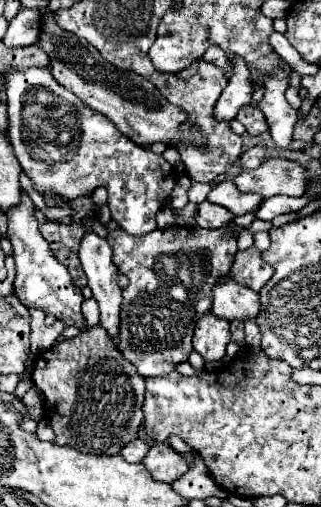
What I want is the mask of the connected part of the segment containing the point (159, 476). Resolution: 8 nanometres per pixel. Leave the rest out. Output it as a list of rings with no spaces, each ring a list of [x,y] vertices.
[[[166,443],[152,445],[142,463],[146,465],[146,469],[150,469],[152,479],[162,483],[172,483],[188,471],[186,459]]]

